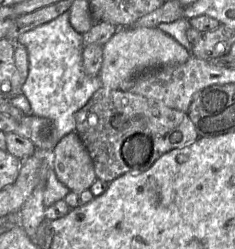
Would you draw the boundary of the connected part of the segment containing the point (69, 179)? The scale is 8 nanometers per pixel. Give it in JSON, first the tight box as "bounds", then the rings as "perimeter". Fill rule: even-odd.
{"bounds":[53,131,97,191],"perimeter":[[[75,131],[62,137],[53,153],[55,173],[71,191],[88,190],[97,180],[92,158]]]}

